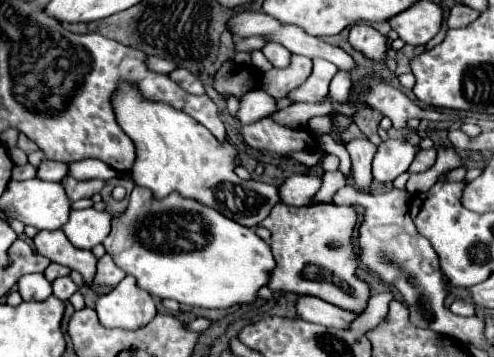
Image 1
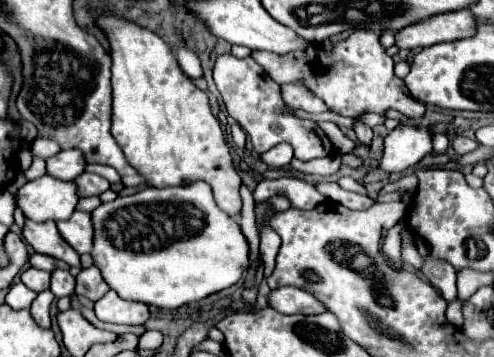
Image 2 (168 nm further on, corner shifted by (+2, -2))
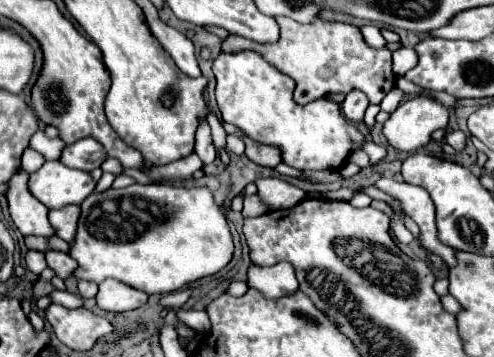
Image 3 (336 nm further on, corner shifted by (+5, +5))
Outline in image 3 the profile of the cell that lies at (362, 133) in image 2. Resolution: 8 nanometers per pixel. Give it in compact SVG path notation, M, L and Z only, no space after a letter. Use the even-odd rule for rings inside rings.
M349 92L345 96L345 102L341 104L341 110L349 122L363 122L367 106L369 106L369 100L363 92Z

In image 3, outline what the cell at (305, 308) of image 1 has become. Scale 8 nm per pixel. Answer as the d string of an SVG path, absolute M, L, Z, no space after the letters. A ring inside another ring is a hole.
M255 264L249 268L249 288L259 290L265 298L277 300L283 296L291 296L299 290L295 272L291 264L275 264L273 268L255 268Z

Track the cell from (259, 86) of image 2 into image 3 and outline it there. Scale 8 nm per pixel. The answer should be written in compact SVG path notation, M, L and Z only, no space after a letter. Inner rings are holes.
M221 52L213 60L213 72L217 78L217 106L223 122L239 126L245 134L261 144L275 144L287 156L289 166L299 170L321 170L321 168L341 168L347 156L365 138L355 130L343 116L339 116L339 104L327 98L313 100L305 106L293 100L295 82L271 68L257 52Z

